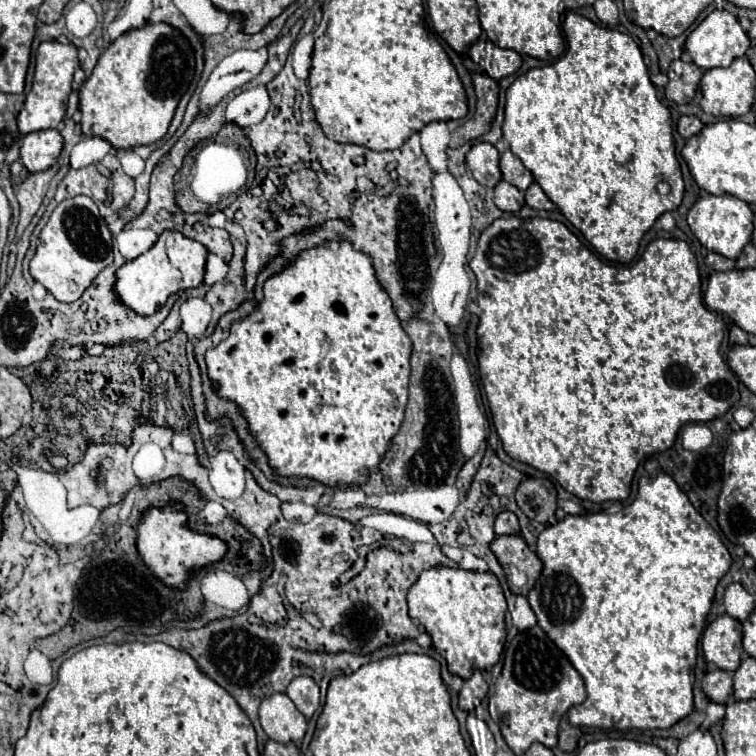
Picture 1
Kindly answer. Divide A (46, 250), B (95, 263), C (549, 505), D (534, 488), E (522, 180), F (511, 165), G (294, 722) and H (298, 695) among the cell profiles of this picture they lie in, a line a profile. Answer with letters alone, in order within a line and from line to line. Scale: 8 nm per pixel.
A B
C D
E F
G
H

